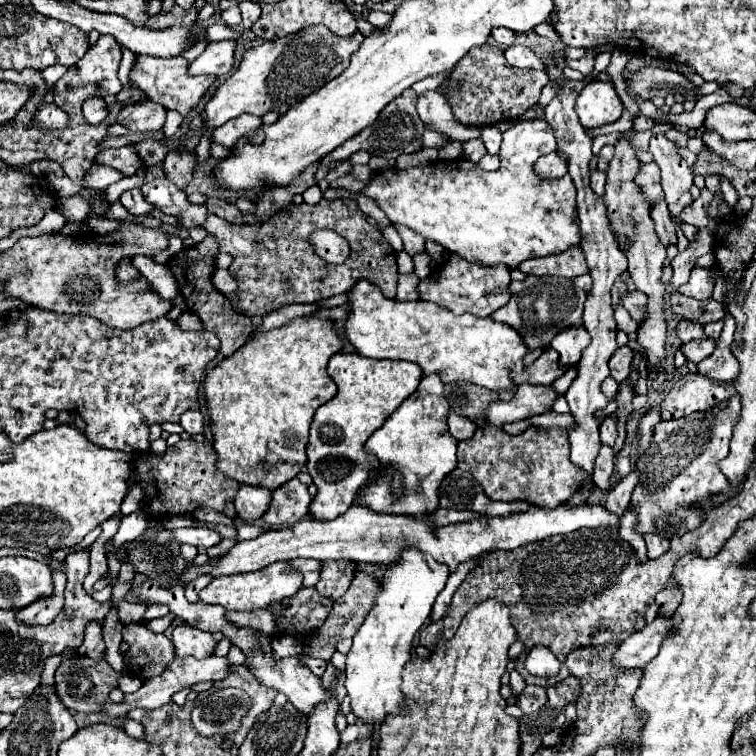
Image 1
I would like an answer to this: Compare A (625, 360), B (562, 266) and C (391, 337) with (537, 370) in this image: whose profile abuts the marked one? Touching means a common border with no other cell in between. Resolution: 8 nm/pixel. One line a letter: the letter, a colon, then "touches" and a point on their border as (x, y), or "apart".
A: apart
B: apart
C: touches (516, 372)

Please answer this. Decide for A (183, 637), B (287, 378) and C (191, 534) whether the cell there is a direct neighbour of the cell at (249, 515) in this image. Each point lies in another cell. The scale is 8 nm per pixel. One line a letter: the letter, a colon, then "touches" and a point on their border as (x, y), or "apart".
A: apart
B: touches (258, 485)
C: apart

